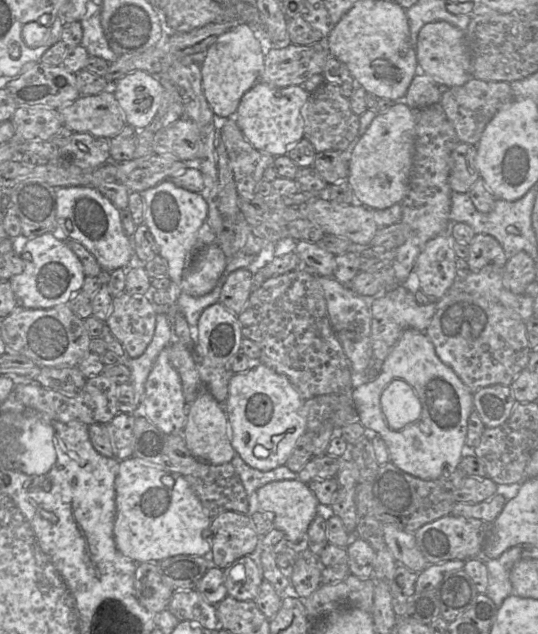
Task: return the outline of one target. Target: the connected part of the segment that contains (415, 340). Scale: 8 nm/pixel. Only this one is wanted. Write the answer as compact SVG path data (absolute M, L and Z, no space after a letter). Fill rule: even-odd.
M413 328L405 330L382 362L382 369L378 377L369 382L358 381L356 378L356 385L351 391L351 397L358 414L358 421L364 428L377 432L388 448L390 461L414 477L437 481L442 475L449 474L459 468L463 455L473 451L466 445L468 419L474 410L473 393L453 369L439 359L434 345L425 332ZM394 379L402 379L408 383L421 403L421 414L418 419L401 430L393 430L387 425L380 403L383 390Z

